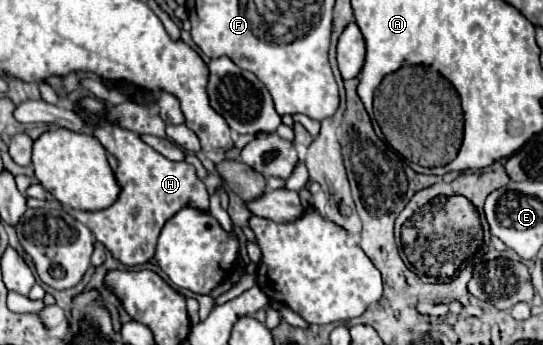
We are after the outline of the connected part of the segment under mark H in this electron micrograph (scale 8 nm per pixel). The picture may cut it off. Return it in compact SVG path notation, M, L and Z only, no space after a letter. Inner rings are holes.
M97 125L93 137L113 155L119 163L115 171L121 193L113 205L101 211L71 211L81 223L85 223L95 239L105 245L115 259L123 265L141 265L155 255L155 245L163 225L183 207L193 207L201 213L209 213L209 193L203 181L195 175L195 167L185 161L169 161L149 147L137 133L121 129L119 125Z

